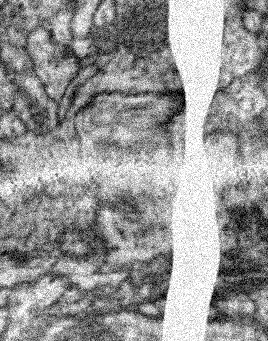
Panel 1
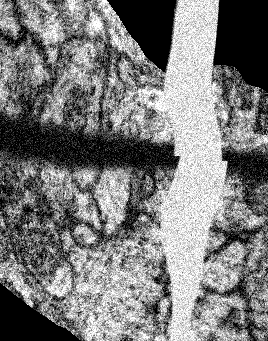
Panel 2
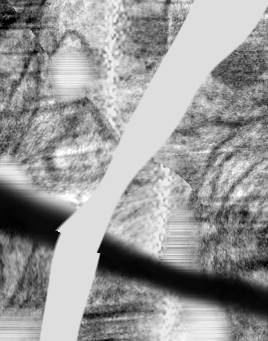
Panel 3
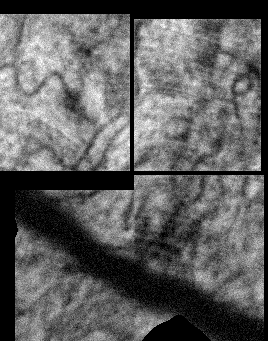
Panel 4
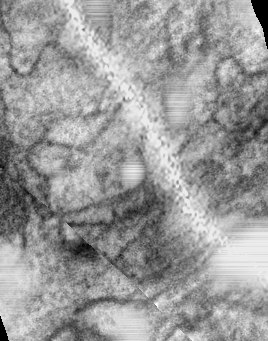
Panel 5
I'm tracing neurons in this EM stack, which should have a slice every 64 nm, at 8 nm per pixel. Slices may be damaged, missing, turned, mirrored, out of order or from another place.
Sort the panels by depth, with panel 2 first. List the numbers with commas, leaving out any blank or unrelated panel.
2, 5, 4, 3, 1

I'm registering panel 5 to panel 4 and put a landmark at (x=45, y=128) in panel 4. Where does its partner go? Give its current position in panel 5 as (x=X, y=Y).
(x=53, y=97)

